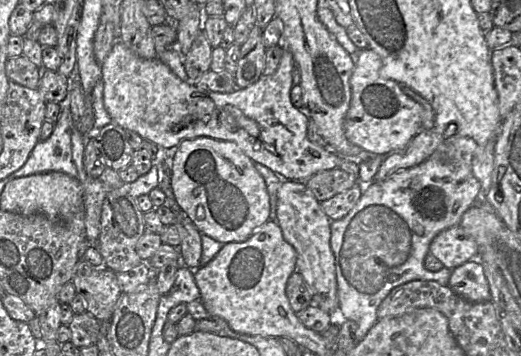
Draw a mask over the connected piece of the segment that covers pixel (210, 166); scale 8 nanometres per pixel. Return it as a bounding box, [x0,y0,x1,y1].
[164,137,270,244]

